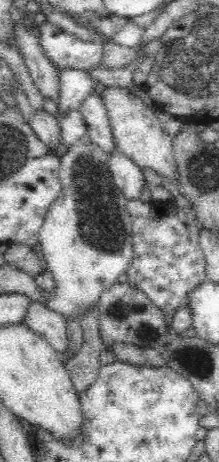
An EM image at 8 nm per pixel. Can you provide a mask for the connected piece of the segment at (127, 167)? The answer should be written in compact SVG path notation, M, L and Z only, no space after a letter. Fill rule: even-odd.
M118 150L108 155L108 166L122 195L128 201L140 199L145 185L142 169Z

